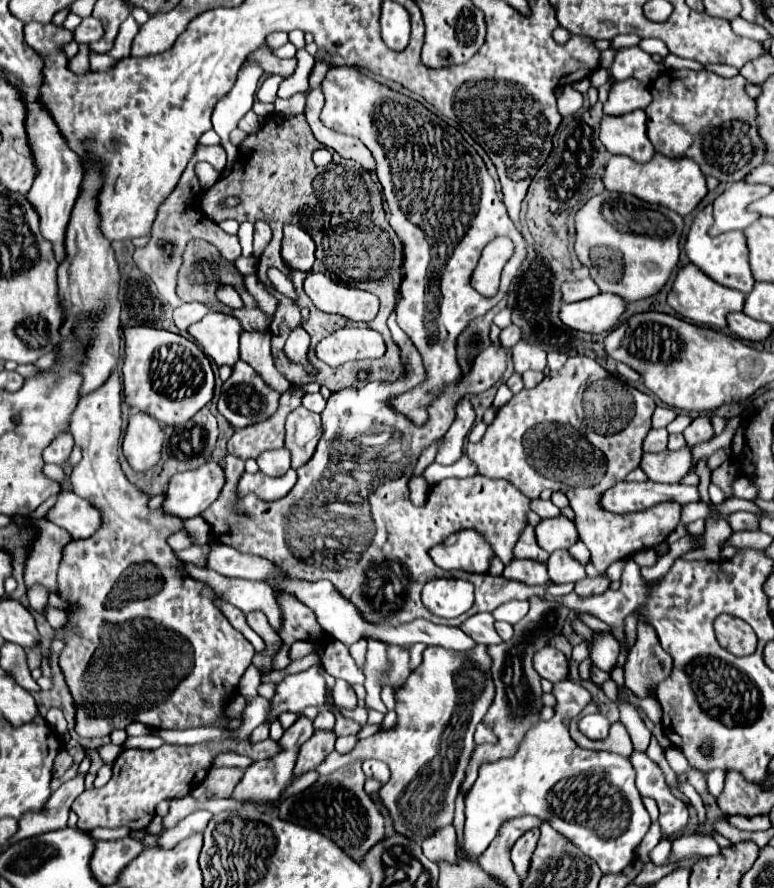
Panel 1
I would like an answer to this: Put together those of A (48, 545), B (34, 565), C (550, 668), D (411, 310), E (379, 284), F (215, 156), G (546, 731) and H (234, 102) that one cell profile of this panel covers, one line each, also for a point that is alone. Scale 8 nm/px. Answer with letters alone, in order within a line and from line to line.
A B
C
D
E
F
G
H

